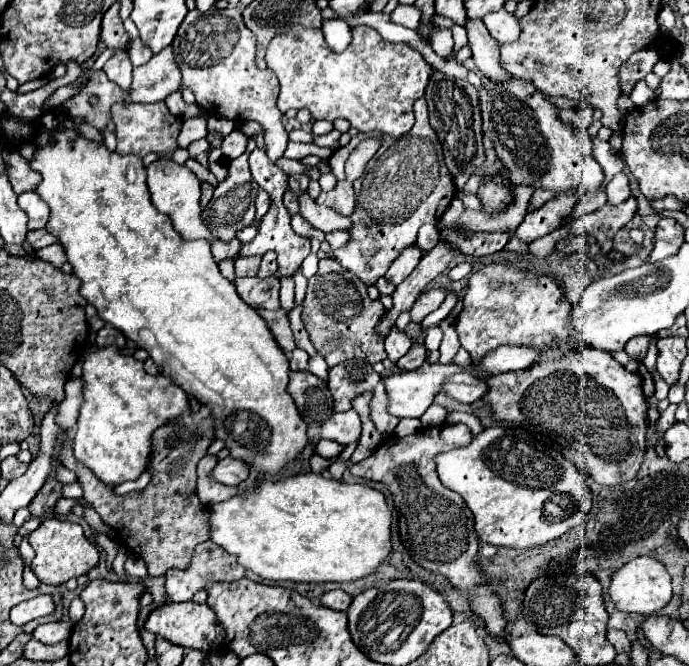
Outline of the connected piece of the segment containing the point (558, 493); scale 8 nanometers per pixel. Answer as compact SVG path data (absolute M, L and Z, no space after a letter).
M490 427L472 439L468 447L452 449L436 457L438 477L452 491L460 493L470 511L474 513L474 527L482 541L496 547L534 547L560 537L576 527L592 507L592 493L584 483L580 469L562 457L562 453L548 445L538 445L516 427Z

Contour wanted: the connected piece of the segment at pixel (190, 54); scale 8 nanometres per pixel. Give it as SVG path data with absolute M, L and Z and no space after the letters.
M226 7L212 13L188 11L178 35L174 37L174 55L182 71L182 85L190 87L196 95L196 103L208 117L226 117L232 121L258 121L264 127L264 149L270 161L282 157L288 135L282 123L282 113L276 107L278 79L272 71L260 71L254 65L256 37L244 25L242 11L238 7Z

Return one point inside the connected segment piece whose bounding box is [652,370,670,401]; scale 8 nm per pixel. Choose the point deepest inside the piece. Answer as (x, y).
(662, 388)

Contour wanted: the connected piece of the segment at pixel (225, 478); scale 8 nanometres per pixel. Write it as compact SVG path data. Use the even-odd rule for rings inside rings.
M226 457L226 459L218 461L218 465L212 469L210 477L216 483L222 483L222 485L228 485L228 487L236 487L238 483L242 483L248 477L248 467L240 459Z

